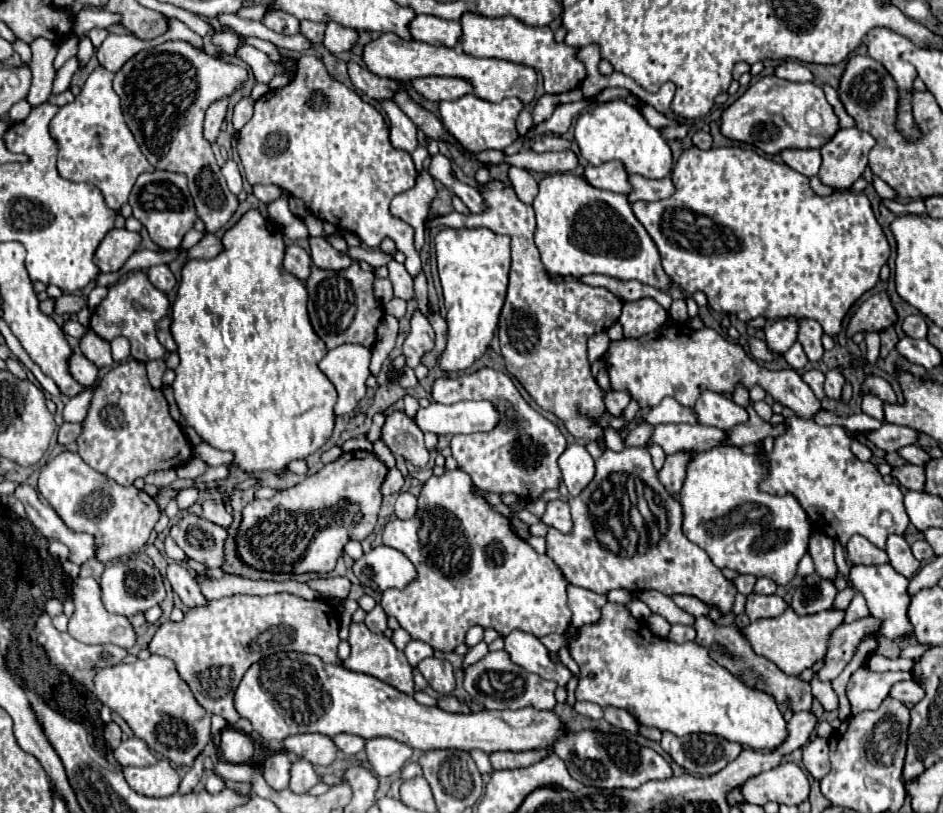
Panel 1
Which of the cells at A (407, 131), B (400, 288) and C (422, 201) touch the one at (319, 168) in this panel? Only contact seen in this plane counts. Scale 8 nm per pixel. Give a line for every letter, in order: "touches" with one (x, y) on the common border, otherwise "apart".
A: touches (393, 144)
B: touches (408, 271)
C: touches (401, 218)

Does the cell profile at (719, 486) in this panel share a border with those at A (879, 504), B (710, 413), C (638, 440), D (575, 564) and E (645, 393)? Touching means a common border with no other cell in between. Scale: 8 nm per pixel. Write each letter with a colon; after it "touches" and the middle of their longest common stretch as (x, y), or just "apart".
A: touches (782, 495)
B: apart
C: apart
D: touches (691, 540)
E: apart

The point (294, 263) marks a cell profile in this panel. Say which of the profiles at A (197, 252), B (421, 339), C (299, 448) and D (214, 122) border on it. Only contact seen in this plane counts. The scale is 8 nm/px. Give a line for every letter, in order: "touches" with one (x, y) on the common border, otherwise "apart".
A: apart
B: apart
C: touches (286, 270)
D: apart

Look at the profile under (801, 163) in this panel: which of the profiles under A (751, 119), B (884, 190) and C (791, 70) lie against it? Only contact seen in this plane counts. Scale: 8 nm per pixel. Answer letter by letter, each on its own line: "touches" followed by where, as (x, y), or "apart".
A: touches (800, 148)
B: apart
C: apart

